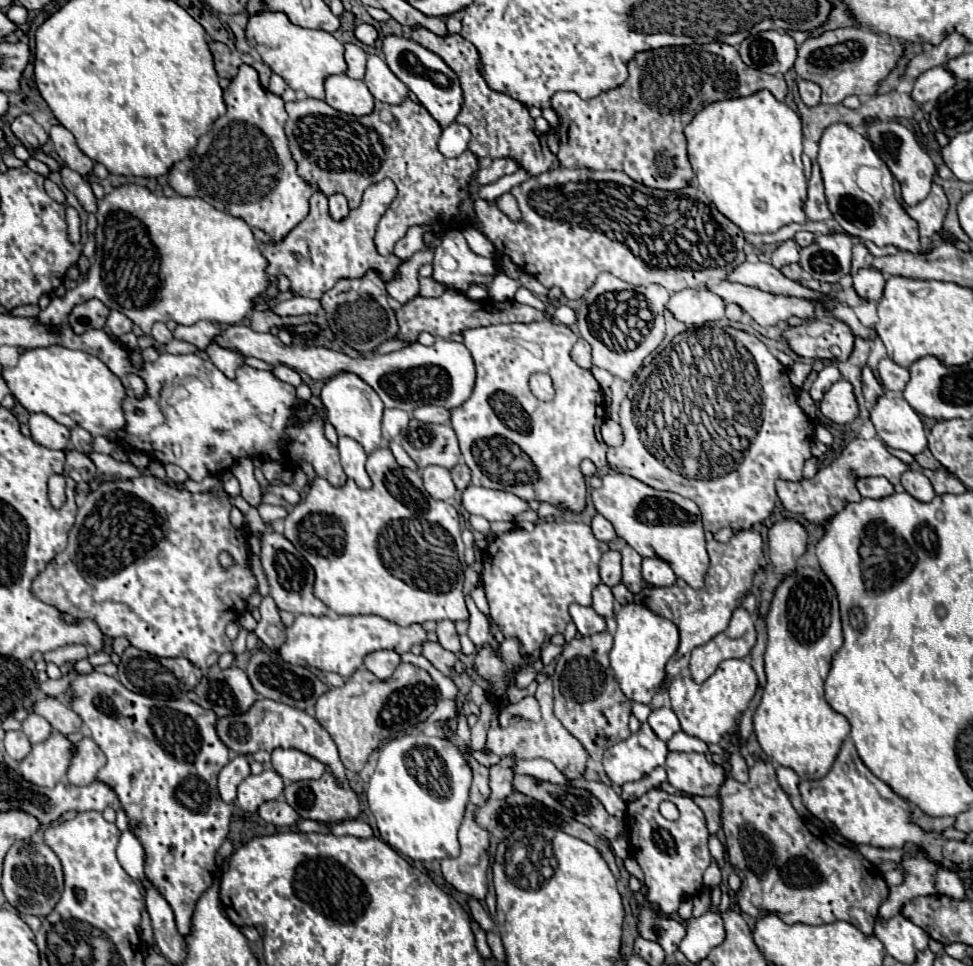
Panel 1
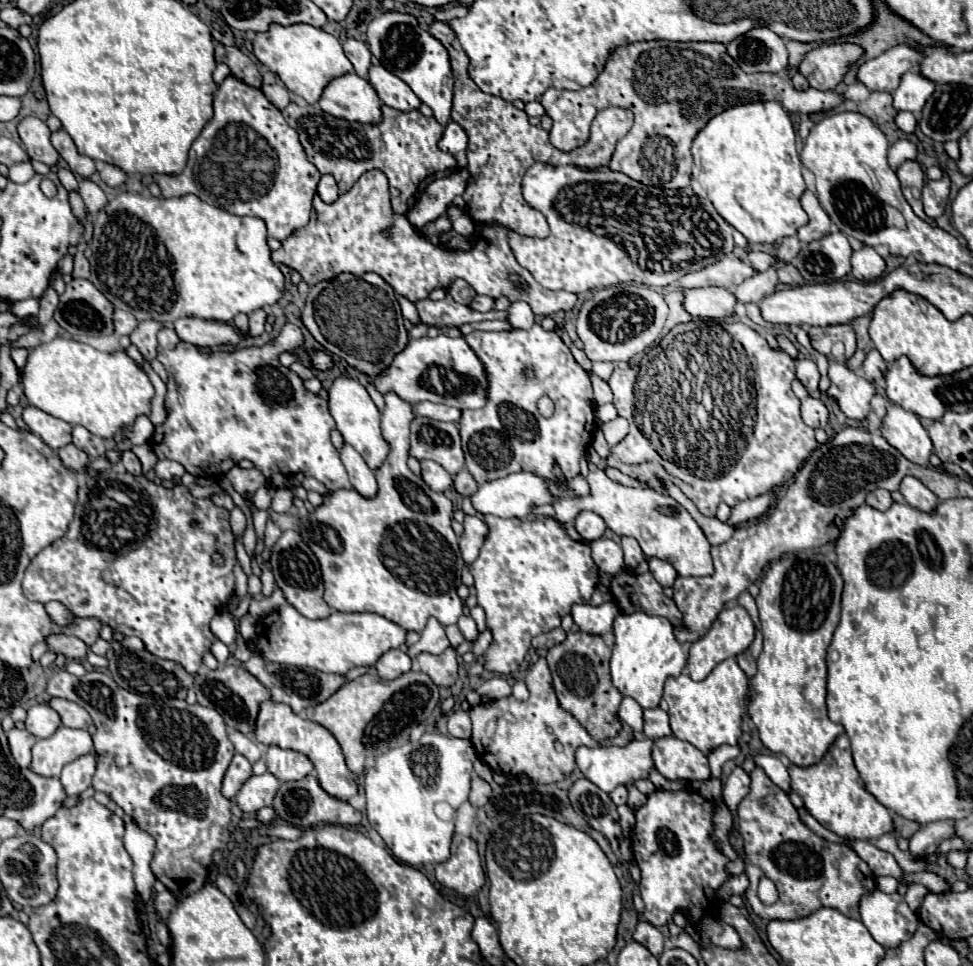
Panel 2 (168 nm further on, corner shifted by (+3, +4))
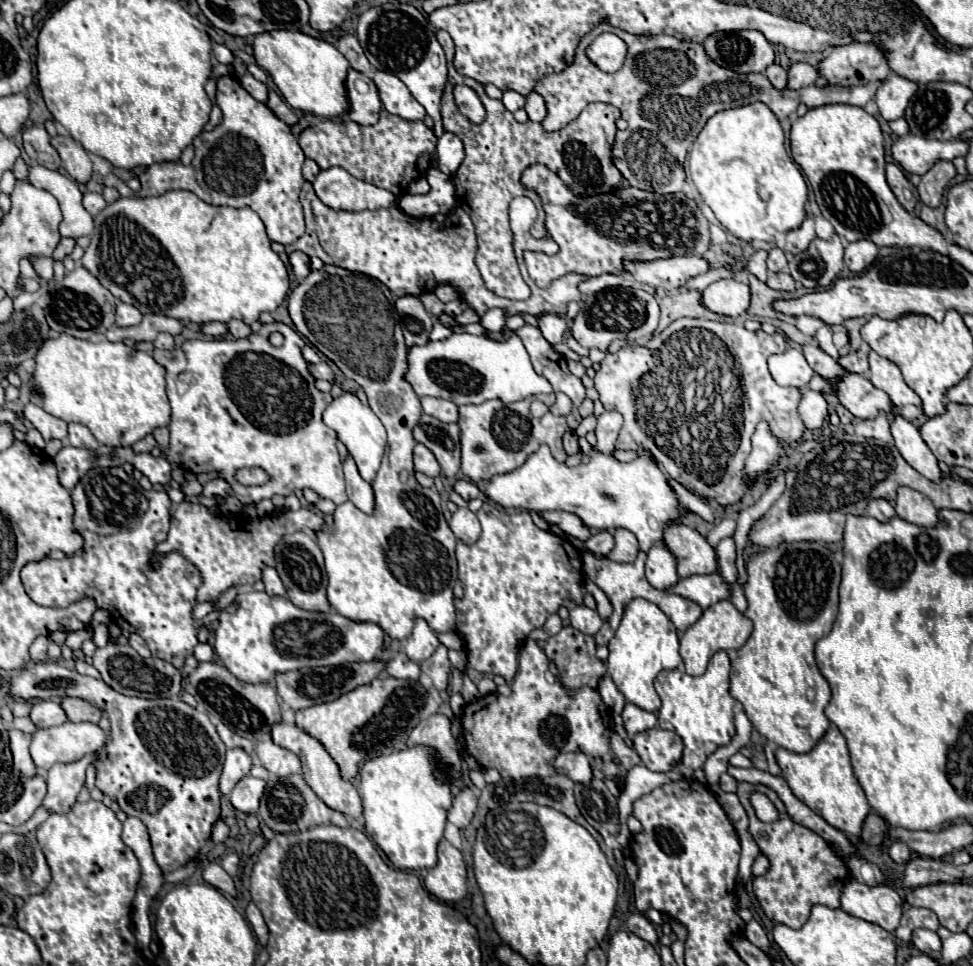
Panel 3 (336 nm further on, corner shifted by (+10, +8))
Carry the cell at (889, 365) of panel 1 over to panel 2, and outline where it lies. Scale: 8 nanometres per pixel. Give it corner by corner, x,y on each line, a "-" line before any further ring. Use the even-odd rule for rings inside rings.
871,350
865,356
861,368
863,368
863,374
865,374
867,380
873,380
879,386
883,386
883,370
887,370
887,364
885,364
885,360
881,358
881,354
877,350

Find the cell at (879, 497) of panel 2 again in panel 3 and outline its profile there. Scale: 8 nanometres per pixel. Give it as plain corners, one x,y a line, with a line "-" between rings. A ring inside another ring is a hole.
874,498
874,500
868,504
866,514
872,516
872,518
876,518
876,520
880,520
880,522
886,522
886,520
890,520
896,512
894,512
894,508
892,508
884,498

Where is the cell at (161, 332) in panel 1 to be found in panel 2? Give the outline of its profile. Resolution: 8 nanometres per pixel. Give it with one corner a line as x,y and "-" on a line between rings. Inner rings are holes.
171,328
161,330
157,338
159,338
159,346
161,346
161,348
167,348
167,350
171,350
171,348
175,348
175,346
179,344
179,336
177,336
175,330
171,330

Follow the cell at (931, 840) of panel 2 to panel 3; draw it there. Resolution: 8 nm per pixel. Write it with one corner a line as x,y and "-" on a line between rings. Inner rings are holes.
894,842
890,846
890,858
898,864
904,864
912,858
912,850
908,850
908,846
904,846
904,842

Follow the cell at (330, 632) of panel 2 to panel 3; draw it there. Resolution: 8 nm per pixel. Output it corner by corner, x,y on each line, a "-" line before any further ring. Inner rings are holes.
240,592
236,596
238,610
234,614
220,614
220,626
214,632
214,650
224,666
244,682
268,682
276,672
316,668
316,666
340,666
344,662
370,662
378,656
384,644
384,630
374,622
354,622
338,612
308,612
294,606
288,598
272,598
266,592

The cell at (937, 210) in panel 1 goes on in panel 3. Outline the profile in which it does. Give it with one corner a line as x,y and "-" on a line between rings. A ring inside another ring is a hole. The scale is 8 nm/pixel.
936,162
936,166
932,166
932,170
928,170
928,174
924,174
922,182
918,184
920,200
930,208
938,208
942,202
944,188
954,176
956,170
952,162

